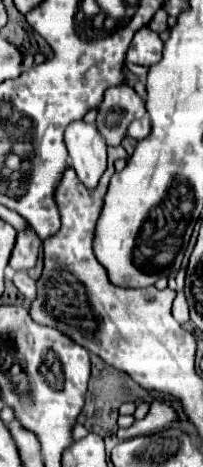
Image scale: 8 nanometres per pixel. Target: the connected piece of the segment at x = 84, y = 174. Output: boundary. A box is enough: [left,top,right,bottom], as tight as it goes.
[65,120,107,188]

